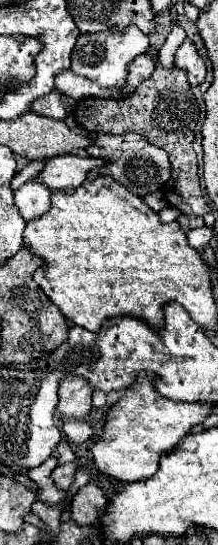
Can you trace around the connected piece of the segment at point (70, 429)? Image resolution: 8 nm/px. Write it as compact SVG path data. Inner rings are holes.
M67 420L63 424L63 432L73 444L83 444L83 442L91 440L93 426L87 420Z

